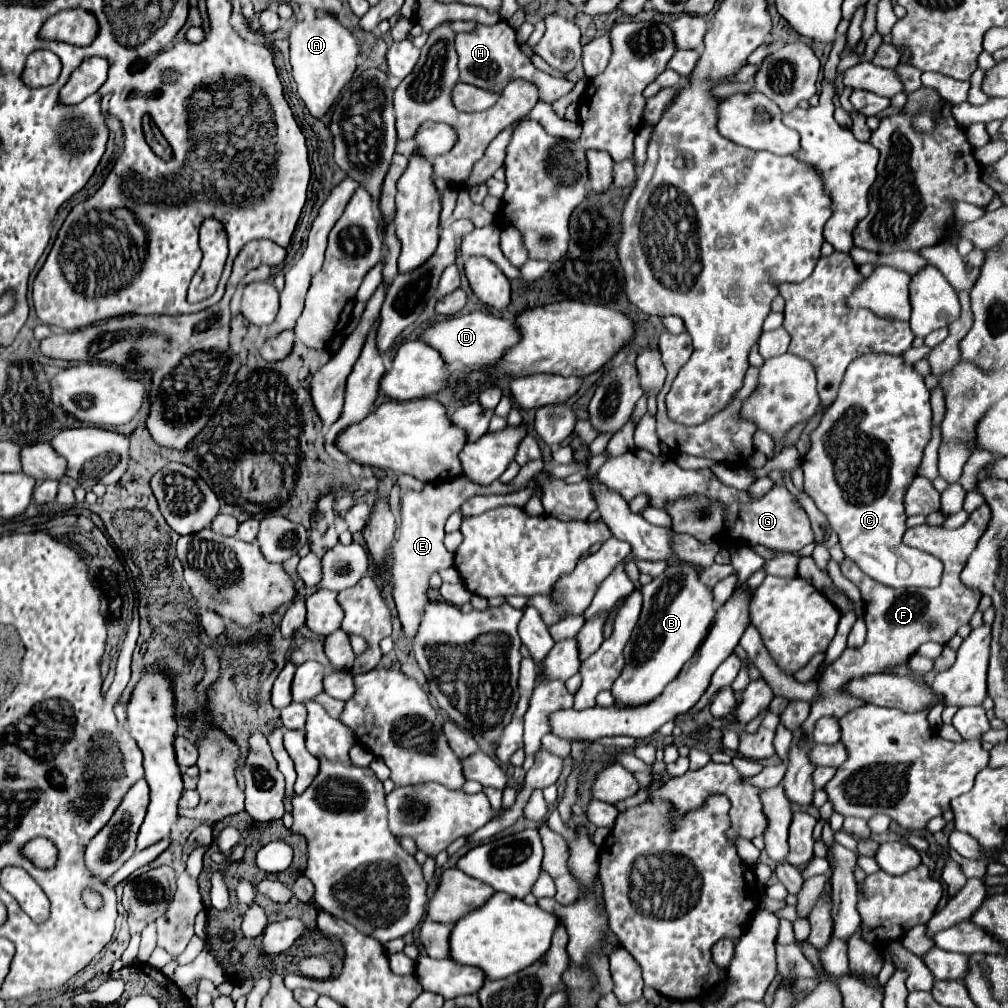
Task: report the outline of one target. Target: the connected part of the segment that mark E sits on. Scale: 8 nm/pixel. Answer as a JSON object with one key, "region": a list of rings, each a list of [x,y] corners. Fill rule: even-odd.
{"region":[[[531,460],[525,466],[521,466],[519,474],[509,482],[497,488],[497,482],[489,486],[473,486],[467,478],[453,478],[453,480],[439,480],[429,482],[421,492],[407,492],[403,496],[403,520],[399,520],[399,542],[393,546],[393,566],[391,566],[391,582],[393,582],[393,600],[397,604],[399,620],[403,624],[405,636],[411,640],[417,630],[417,622],[421,618],[421,608],[427,600],[427,588],[429,588],[429,576],[441,568],[449,568],[453,564],[453,554],[447,552],[443,544],[443,526],[445,520],[459,510],[459,506],[475,496],[475,494],[509,494],[525,488],[525,482],[541,470],[543,460]],[[403,522],[403,532],[401,532]]]}

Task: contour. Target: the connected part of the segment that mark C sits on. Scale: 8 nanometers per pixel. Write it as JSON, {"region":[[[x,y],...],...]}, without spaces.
{"region":[[[885,352],[863,354],[849,364],[835,402],[825,410],[819,426],[811,432],[811,450],[805,454],[801,464],[805,474],[805,492],[827,516],[831,528],[839,536],[845,556],[869,578],[885,586],[897,586],[897,580],[905,580],[905,588],[933,588],[941,582],[941,562],[931,554],[909,548],[901,542],[907,530],[903,496],[909,482],[917,476],[925,446],[931,438],[931,420],[929,390],[913,366],[905,364],[901,356]]]}

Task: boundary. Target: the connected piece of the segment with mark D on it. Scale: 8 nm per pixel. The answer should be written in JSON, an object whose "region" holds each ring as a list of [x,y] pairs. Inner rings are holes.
{"region":[[[477,310],[477,312],[465,314],[465,316],[453,316],[453,318],[429,324],[419,334],[419,340],[429,344],[431,348],[435,348],[441,354],[441,358],[445,360],[447,374],[451,378],[455,378],[461,368],[485,366],[485,364],[497,362],[497,358],[501,358],[503,350],[507,350],[509,346],[519,342],[519,332],[509,318],[495,318],[491,314]]]}

